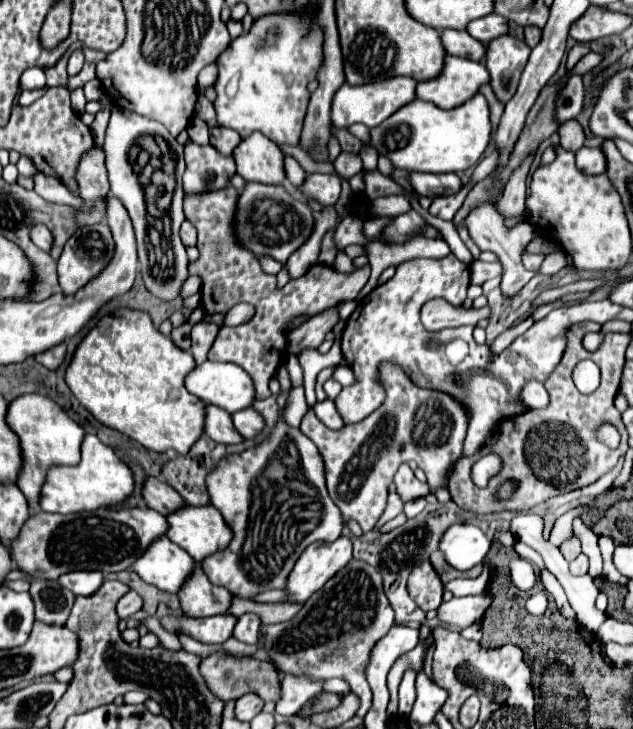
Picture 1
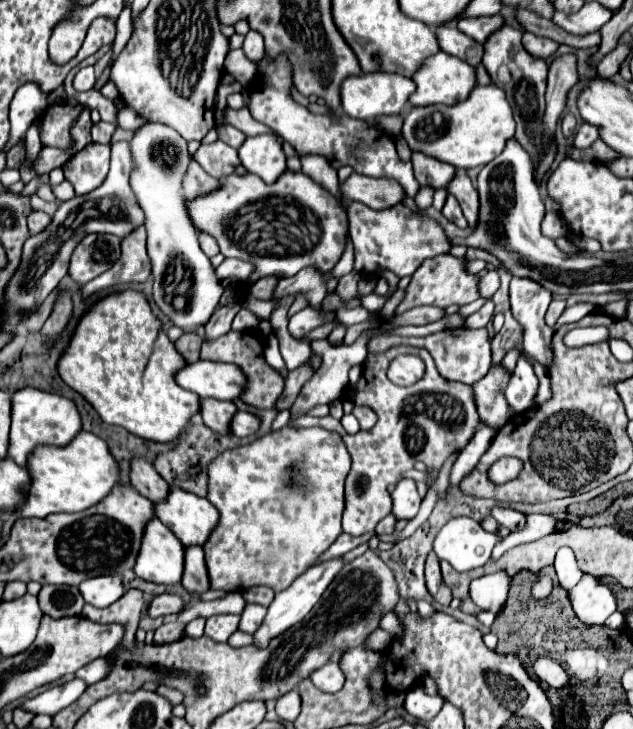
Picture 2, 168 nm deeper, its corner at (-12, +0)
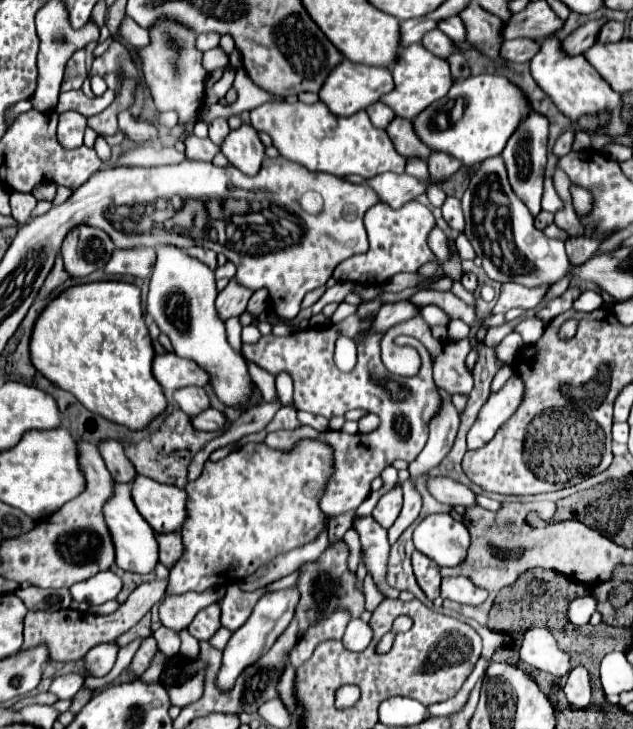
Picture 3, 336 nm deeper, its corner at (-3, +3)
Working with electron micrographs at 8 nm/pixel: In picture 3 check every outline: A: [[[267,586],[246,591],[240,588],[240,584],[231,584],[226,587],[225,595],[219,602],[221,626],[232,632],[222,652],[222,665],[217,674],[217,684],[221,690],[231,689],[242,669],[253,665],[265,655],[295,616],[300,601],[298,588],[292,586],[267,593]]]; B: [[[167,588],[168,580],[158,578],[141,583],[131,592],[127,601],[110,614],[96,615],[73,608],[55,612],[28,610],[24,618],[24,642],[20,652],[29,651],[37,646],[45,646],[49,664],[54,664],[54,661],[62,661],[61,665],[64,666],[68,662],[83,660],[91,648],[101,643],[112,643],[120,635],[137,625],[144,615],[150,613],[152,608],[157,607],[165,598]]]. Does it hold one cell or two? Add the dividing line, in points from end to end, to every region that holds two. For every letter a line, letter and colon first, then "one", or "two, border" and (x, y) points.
A: two, border (267, 593), (254, 604), (252, 611), (243, 624), (232, 632)
B: one

